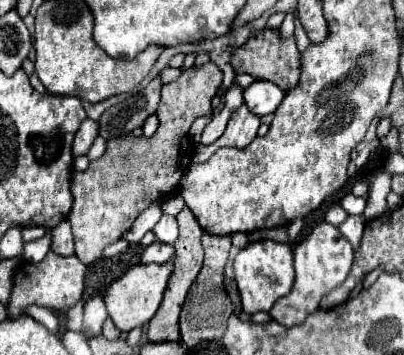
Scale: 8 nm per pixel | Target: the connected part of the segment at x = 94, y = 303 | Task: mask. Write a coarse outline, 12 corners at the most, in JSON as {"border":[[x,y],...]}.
{"border":[[103,297],[85,303],[85,335],[95,339],[107,319]]}

